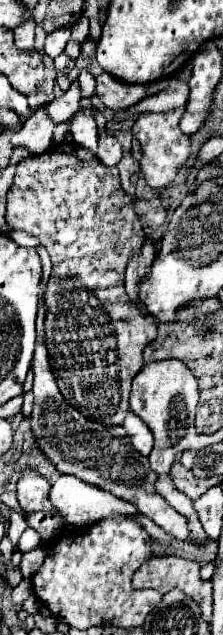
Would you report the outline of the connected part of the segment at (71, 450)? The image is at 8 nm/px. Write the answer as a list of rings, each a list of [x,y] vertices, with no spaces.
[[[45,337],[37,339],[35,343],[31,369],[35,373],[35,381],[33,381],[35,401],[33,401],[33,413],[31,413],[31,431],[33,431],[37,447],[55,465],[55,469],[61,475],[75,475],[89,485],[95,485],[103,491],[113,493],[115,497],[123,501],[133,503],[145,517],[155,521],[163,531],[171,533],[173,537],[181,541],[189,541],[187,519],[181,513],[177,513],[155,491],[157,473],[149,467],[149,459],[139,455],[133,449],[125,427],[107,427],[107,425],[89,421],[65,401],[49,365],[49,351],[47,351]]]

